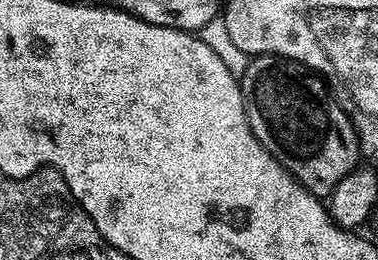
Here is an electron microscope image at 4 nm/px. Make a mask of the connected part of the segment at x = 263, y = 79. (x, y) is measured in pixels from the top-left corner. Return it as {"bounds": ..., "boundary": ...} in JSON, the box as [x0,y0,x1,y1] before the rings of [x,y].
{"bounds":[239,55,360,196],"boundary":[[[256,55],[250,60],[239,88],[245,101],[245,113],[249,117],[251,131],[290,175],[312,195],[330,196],[331,190],[360,162],[359,134],[351,124],[351,116],[344,111],[323,76],[315,74],[305,65],[280,55]]]}

